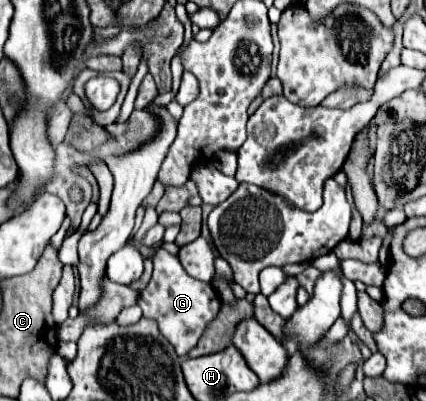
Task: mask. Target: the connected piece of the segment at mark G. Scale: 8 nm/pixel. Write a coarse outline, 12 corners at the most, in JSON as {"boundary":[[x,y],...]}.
{"boundary":[[158,248],[144,318],[186,356],[220,310],[212,284]]}

